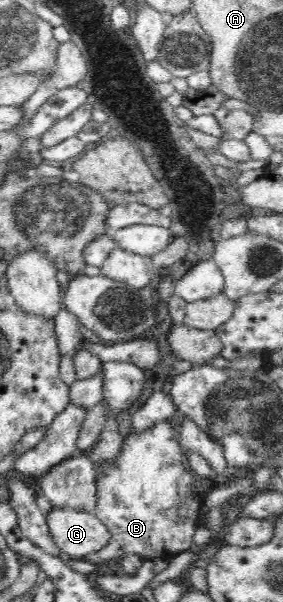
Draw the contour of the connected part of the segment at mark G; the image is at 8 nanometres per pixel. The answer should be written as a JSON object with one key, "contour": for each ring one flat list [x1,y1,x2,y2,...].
{"contour":[[53,507,46,514,46,523,60,552,71,559,82,560,108,546,111,539,95,513]]}

